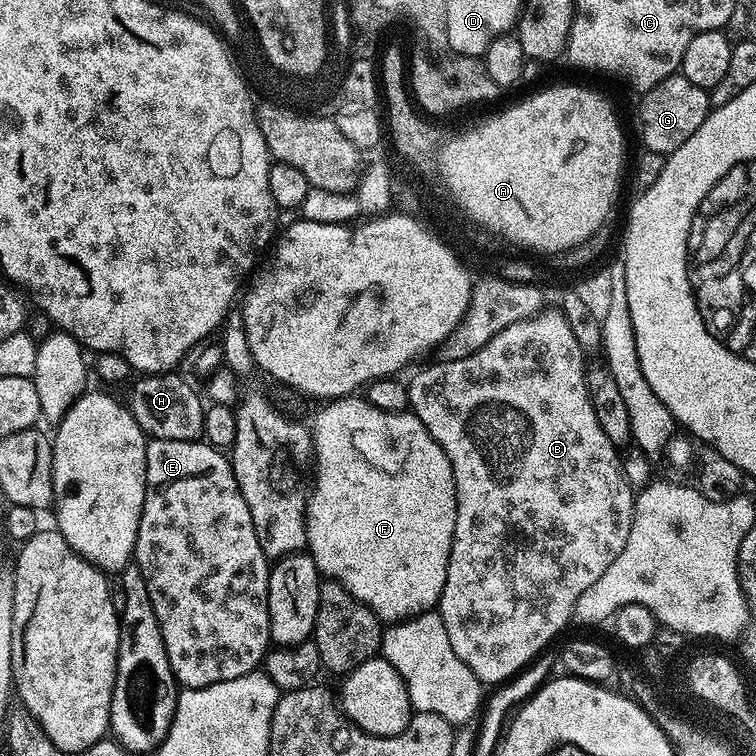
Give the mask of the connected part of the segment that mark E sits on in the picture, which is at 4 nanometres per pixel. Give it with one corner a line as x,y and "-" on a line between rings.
149,439
146,444
146,482
142,485
140,525
138,538
134,541
134,564
139,568
150,590
150,603
158,618
158,626
164,643
164,653
169,659
170,670
181,689
205,688
218,682
230,682
234,678
249,676
263,665
270,651
270,618
268,617
268,573
270,561
258,546
258,534
254,534
254,522
250,518
250,506
242,498
242,490
234,478
231,459
221,449
200,440
157,440

